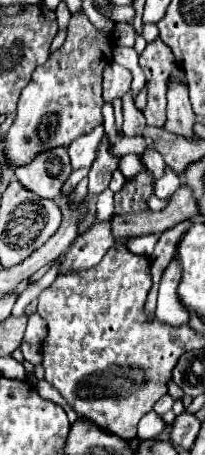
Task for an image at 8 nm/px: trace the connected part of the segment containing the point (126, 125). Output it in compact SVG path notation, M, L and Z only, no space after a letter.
M129 91L125 97L123 97L123 133L133 137L133 135L141 135L143 129L145 129L145 117L141 111L135 109L133 105L133 93Z

